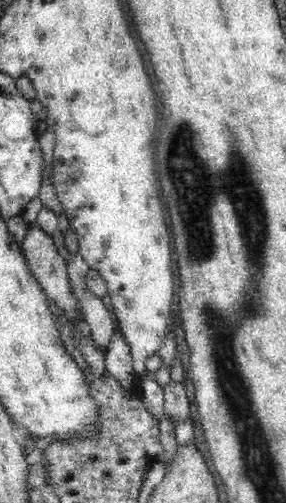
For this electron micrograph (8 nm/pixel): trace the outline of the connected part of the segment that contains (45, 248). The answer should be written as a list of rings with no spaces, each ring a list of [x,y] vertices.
[[[28,225],[28,234],[24,237],[22,249],[30,271],[32,271],[33,276],[37,279],[41,290],[47,294],[48,301],[52,307],[60,308],[60,310],[64,309],[68,317],[75,315],[73,314],[75,311],[75,300],[69,294],[70,286],[68,284],[67,262],[58,254],[52,236],[44,232],[38,225]]]

